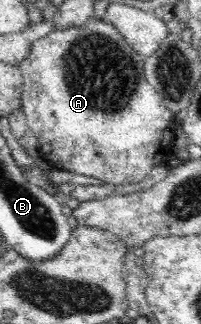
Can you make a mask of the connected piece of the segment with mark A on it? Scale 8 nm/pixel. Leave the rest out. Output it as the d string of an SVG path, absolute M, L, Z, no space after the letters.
M92 17L81 27L67 28L67 30L57 30L48 36L35 40L29 54L20 64L23 77L22 87L22 109L25 113L27 124L37 137L38 154L54 169L68 170L83 176L93 176L105 183L114 185L133 184L141 182L156 165L166 163L168 144L171 136L168 133L169 124L174 120L174 114L161 103L161 97L150 86L144 71L145 57L141 56L133 47L125 42L121 34L110 23L105 23L101 19Z

